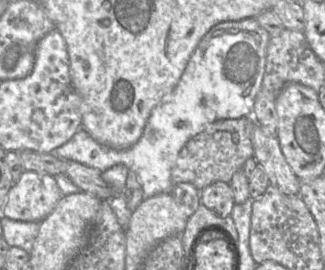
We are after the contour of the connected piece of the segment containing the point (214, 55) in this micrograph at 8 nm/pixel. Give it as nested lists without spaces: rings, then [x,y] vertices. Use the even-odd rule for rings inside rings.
[[[255,17],[221,22],[213,26],[201,39],[178,84],[154,109],[140,139],[127,149],[114,149],[97,142],[84,128],[80,128],[65,144],[50,152],[57,158],[75,161],[95,168],[100,172],[114,165],[125,165],[134,171],[143,188],[144,198],[160,193],[171,193],[174,183],[171,170],[183,146],[208,125],[224,119],[252,116],[254,102],[262,89],[265,71],[267,45],[271,38]]]

